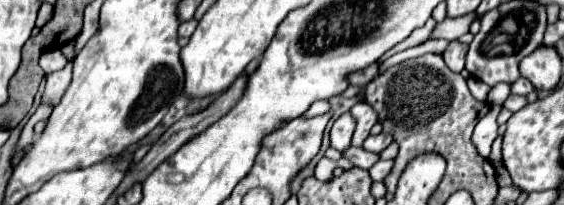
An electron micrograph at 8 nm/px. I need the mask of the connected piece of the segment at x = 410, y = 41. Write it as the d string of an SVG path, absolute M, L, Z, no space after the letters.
M432 17L429 18L427 23L421 27L416 29L409 38L405 39L401 44L397 44L393 50L387 51L380 59L379 62L382 62L389 58L389 56L393 56L396 53L402 52L410 47L414 47L420 45L428 40L431 32L434 27L437 25L437 22Z

